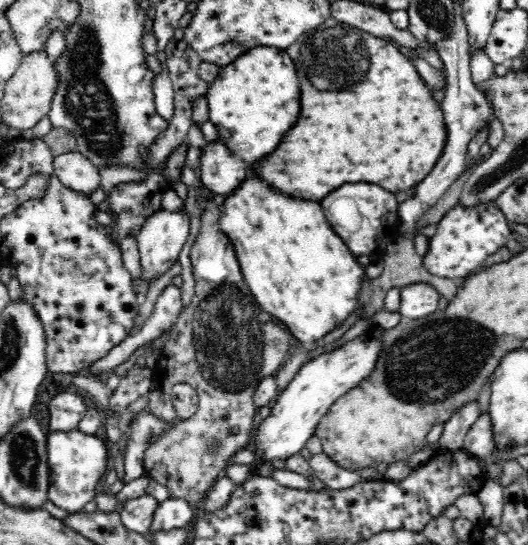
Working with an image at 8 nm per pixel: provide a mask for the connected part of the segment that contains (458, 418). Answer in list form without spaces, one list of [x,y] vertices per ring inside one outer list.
[[[477,400],[469,401],[451,415],[443,425],[444,431],[439,441],[440,449],[454,450],[464,447],[465,435],[481,415],[479,407]]]

